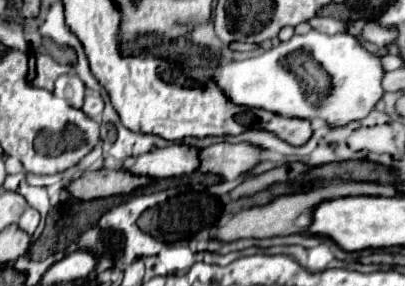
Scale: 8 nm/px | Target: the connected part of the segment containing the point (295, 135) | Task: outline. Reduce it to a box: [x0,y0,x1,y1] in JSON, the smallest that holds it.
[279,116,311,146]

